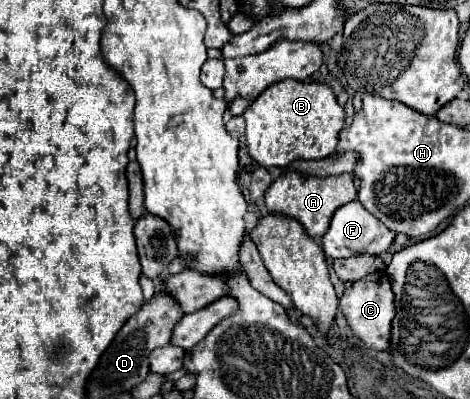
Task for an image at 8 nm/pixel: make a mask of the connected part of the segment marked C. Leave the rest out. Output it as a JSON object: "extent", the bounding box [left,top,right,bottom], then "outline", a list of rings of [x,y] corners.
{"extent":[340,272,394,350],"outline":[[[384,272],[368,274],[356,280],[350,288],[346,288],[340,298],[340,310],[346,316],[346,322],[356,338],[360,338],[370,348],[386,350],[390,338],[390,322],[394,318],[394,294],[390,288],[390,280]]]}

